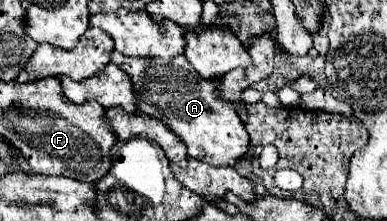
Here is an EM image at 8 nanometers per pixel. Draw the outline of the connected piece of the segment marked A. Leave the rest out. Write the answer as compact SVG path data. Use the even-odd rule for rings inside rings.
M114 51L110 61L130 75L138 111L156 117L170 127L186 143L188 153L196 153L192 157L198 157L204 163L232 167L248 153L250 139L240 115L236 113L236 107L228 101L222 101L222 97L218 97L218 81L206 81L204 77L198 77L184 55L178 55L174 61L158 63L150 57L128 59L126 55Z

